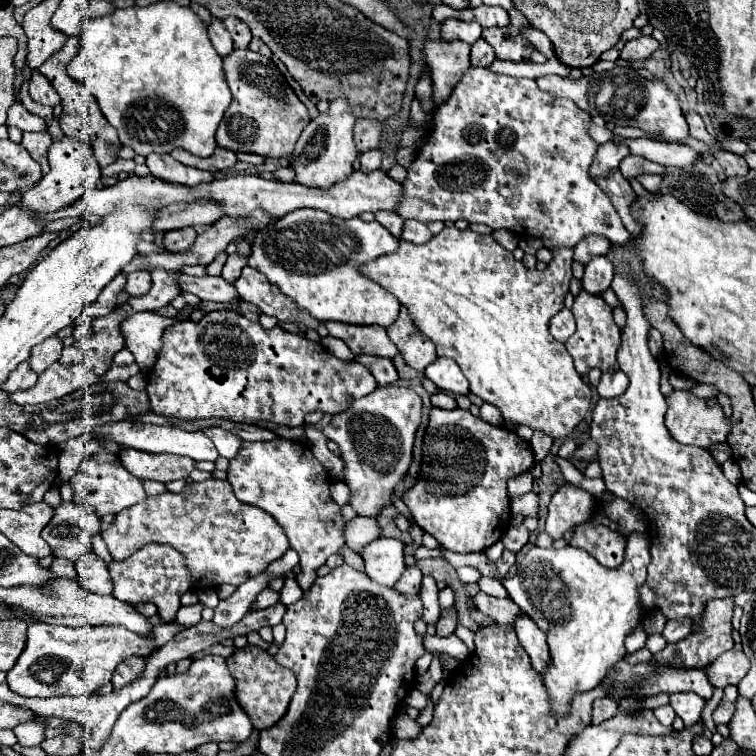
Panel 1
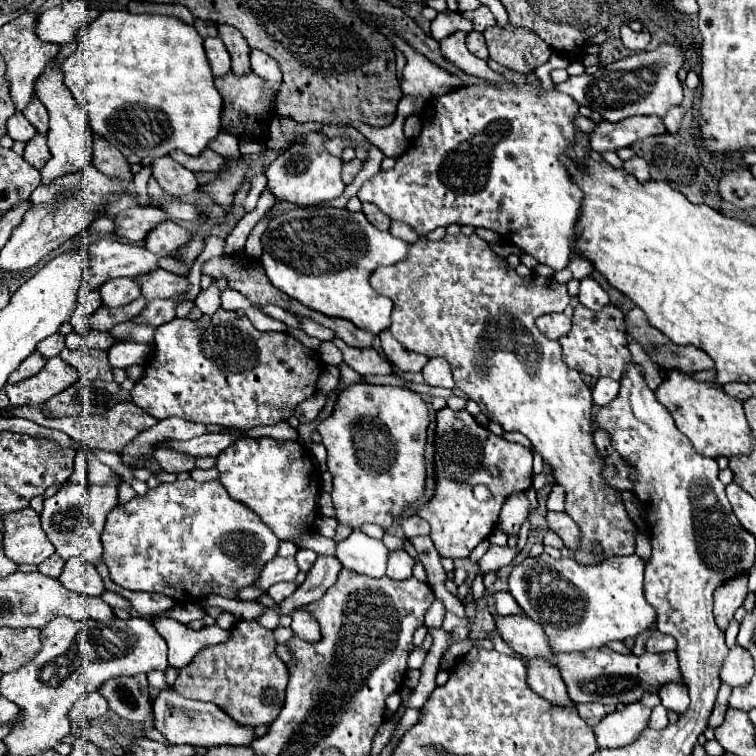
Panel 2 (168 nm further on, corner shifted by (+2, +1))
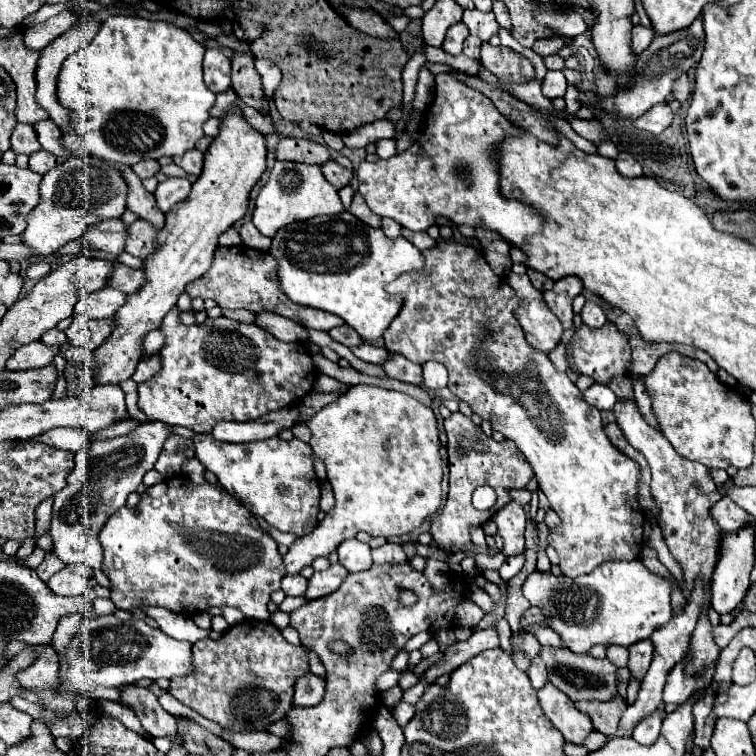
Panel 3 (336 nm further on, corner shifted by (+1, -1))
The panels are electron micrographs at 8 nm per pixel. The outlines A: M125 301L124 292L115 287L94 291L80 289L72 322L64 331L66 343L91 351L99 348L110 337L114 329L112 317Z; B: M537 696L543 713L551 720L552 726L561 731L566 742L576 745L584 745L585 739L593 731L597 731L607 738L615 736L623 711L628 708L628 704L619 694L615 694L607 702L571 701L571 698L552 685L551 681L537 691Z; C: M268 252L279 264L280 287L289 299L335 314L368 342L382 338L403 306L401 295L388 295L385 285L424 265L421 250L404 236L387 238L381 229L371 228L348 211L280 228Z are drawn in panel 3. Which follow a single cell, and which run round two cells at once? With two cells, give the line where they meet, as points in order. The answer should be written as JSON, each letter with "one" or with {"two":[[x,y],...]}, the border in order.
{"A":{"two":[[74,315],[81,314],[92,319],[111,319]]},"B":{"two":[[574,701],[574,704],[590,718],[594,730]]},"C":"one"}

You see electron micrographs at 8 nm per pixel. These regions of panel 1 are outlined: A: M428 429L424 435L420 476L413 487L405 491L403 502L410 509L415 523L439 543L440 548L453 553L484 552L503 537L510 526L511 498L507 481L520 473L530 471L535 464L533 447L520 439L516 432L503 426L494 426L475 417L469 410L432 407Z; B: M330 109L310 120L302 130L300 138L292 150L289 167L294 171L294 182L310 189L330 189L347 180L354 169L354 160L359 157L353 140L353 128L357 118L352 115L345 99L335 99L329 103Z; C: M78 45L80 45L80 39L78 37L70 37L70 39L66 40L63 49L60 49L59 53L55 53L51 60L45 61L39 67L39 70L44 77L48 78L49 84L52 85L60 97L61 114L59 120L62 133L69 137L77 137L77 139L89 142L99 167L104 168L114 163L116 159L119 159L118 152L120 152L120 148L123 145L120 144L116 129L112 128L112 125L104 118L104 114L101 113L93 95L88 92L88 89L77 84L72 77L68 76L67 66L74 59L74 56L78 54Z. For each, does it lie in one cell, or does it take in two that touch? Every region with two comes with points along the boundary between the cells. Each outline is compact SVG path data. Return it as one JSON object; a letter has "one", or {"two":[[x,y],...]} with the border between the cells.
{"A":"one","B":"one","C":"one"}

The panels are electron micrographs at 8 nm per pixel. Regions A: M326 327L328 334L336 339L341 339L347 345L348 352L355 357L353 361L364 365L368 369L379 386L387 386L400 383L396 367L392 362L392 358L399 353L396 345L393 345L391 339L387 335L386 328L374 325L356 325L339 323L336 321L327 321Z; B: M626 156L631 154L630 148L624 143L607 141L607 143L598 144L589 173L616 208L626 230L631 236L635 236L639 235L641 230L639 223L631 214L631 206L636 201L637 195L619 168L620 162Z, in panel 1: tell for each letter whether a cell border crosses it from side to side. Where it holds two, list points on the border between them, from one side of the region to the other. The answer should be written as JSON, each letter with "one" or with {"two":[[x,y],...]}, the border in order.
{"A":{"two":[[355,356],[364,353],[385,356],[391,359]]},"B":{"two":[[618,168],[613,168],[606,175],[594,179]]}}

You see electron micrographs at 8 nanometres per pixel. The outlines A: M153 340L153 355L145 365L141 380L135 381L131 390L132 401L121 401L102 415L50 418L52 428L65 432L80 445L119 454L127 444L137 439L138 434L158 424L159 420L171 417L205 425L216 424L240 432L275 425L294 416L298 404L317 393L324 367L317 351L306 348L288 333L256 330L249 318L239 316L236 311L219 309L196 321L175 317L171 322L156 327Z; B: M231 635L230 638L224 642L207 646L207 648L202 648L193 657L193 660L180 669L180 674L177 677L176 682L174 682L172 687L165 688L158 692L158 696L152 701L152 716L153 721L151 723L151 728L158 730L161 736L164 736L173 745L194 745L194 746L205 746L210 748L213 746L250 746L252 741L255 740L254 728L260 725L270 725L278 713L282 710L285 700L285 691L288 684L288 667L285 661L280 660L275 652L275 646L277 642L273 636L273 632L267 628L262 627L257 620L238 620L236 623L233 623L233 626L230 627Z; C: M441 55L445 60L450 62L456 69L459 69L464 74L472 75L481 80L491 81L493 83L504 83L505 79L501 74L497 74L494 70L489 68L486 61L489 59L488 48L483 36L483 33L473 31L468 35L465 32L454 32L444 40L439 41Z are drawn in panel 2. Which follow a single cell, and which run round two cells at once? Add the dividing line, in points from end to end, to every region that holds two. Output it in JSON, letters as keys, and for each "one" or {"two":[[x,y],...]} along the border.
{"A":{"two":[[131,402],[145,411],[158,420]]},"B":{"two":[[170,687],[188,698],[212,701],[239,723],[249,725],[253,729]]},"C":{"two":[[467,35],[465,37],[465,46],[485,61]]}}

